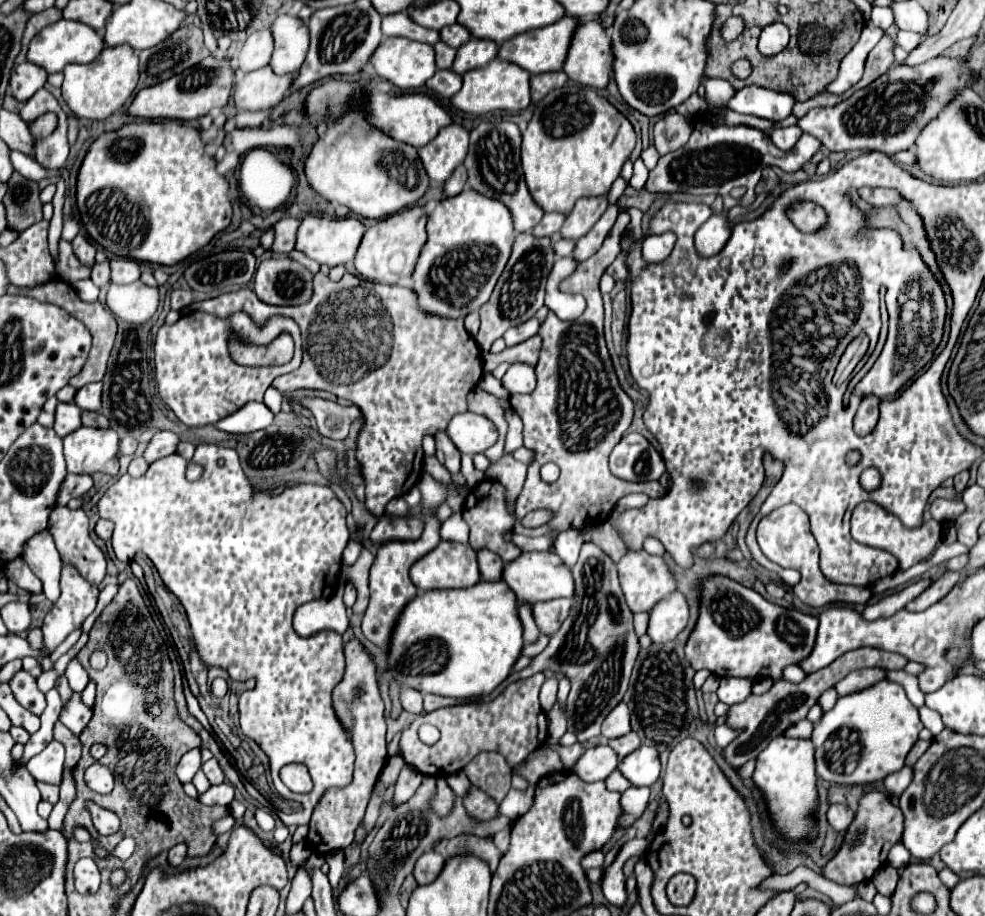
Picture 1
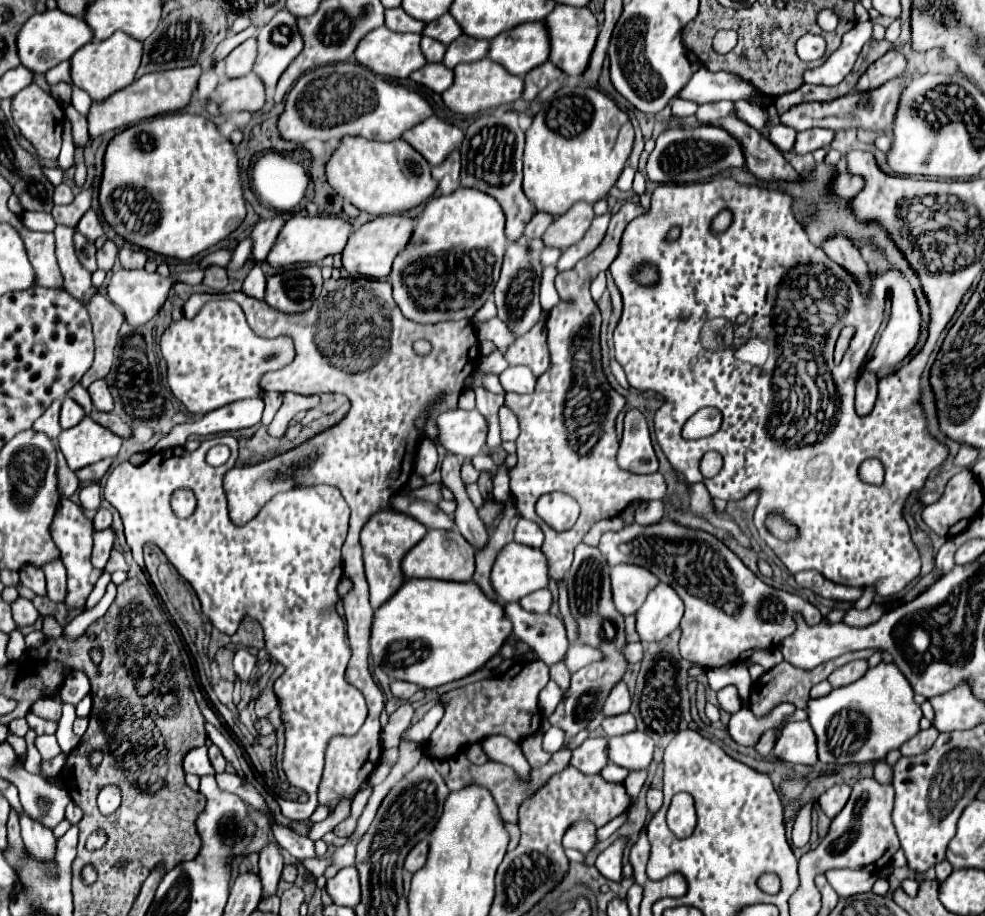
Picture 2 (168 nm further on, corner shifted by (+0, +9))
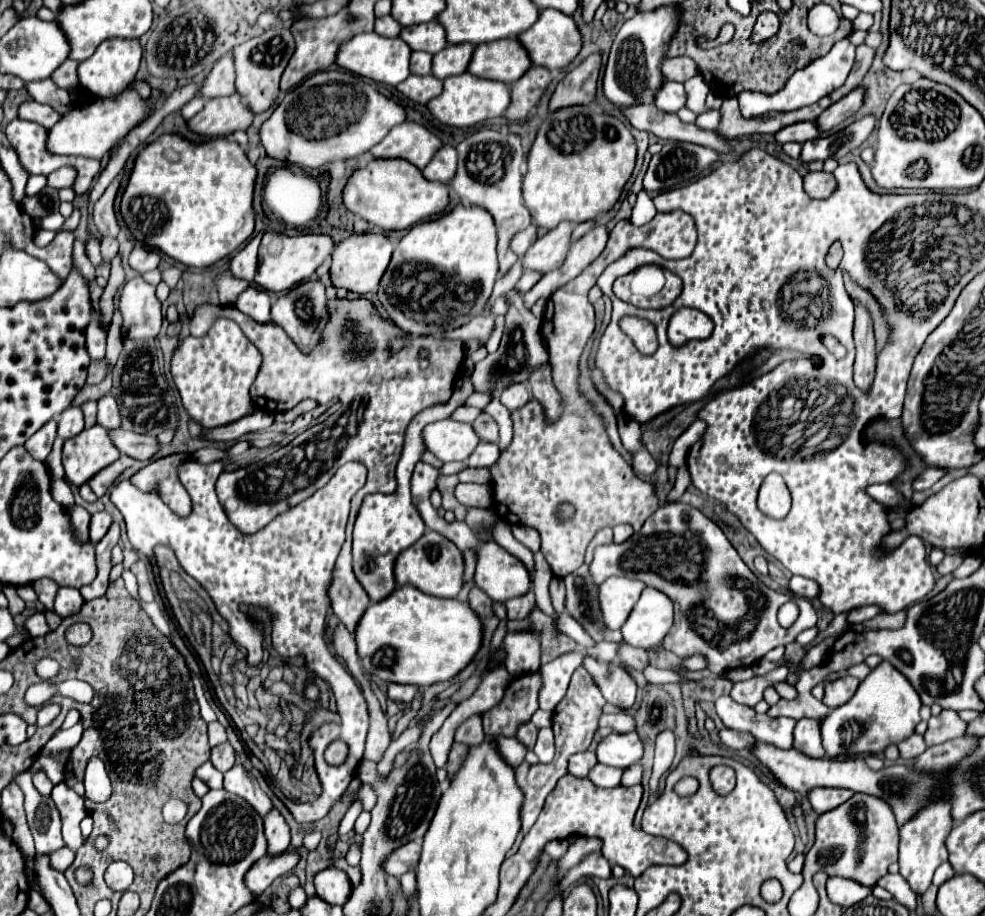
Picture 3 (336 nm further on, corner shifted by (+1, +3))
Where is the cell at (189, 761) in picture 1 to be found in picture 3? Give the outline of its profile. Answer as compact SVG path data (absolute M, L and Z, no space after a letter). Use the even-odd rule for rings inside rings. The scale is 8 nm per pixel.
M211 762L197 768L197 778L201 778L209 788L223 788L223 774Z

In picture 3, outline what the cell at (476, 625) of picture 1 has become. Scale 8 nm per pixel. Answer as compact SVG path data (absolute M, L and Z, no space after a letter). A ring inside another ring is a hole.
M397 586L381 602L369 604L355 630L357 654L367 674L425 688L461 672L477 654L481 640L481 622L467 602L433 598L415 586Z

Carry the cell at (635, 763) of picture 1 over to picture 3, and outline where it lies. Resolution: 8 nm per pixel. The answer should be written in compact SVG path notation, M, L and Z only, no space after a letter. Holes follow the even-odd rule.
M611 732L599 742L595 754L599 764L627 768L629 764L635 764L643 758L643 744L637 732L629 732L629 734Z

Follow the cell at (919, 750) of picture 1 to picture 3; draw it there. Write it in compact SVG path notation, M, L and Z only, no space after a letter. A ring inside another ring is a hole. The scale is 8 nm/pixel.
M913 734L899 744L899 752L901 752L903 760L913 760L919 754L923 754L925 750L927 750L927 746L923 742L923 736L919 736L919 734Z

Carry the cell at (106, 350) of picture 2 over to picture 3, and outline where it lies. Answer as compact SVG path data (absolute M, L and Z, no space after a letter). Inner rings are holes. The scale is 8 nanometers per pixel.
M101 360L101 362L91 362L89 366L89 378L87 378L87 384L99 384L107 374L107 360Z

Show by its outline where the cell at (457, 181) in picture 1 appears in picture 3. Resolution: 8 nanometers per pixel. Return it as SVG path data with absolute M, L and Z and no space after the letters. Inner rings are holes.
M441 146L433 160L423 168L423 176L427 180L437 182L449 182L455 176L457 168L457 152L453 146Z

